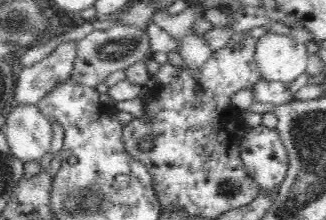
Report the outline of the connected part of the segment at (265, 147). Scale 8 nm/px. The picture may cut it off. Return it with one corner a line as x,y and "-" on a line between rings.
263,124
250,128
241,142
241,161
253,181
257,181
259,194
278,190
288,171
288,152
281,141
279,131
270,130

